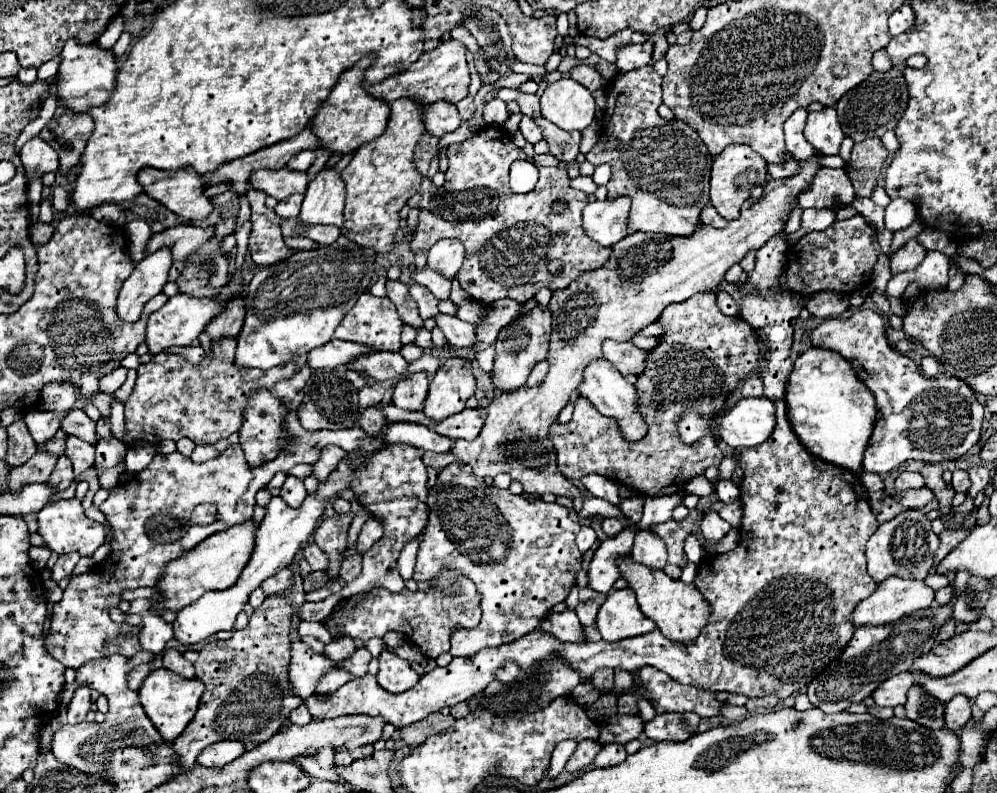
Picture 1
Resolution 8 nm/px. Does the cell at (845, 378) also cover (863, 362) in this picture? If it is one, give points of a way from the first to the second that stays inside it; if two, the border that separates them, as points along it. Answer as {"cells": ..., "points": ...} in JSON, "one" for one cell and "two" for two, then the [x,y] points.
{"cells":"two","points":[[813,347],[833,350],[840,354],[840,356],[843,356],[852,365],[856,376],[875,396],[878,415],[864,456]]}

